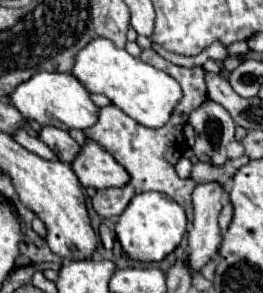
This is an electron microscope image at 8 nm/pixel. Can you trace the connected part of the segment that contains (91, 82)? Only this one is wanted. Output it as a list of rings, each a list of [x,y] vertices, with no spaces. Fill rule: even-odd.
[[[95,38],[77,54],[71,74],[79,78],[87,90],[107,96],[127,116],[147,128],[165,126],[173,114],[173,108],[183,96],[179,82],[173,80],[169,74],[145,64],[139,58],[133,58],[127,50],[117,48],[111,40],[105,38]]]

